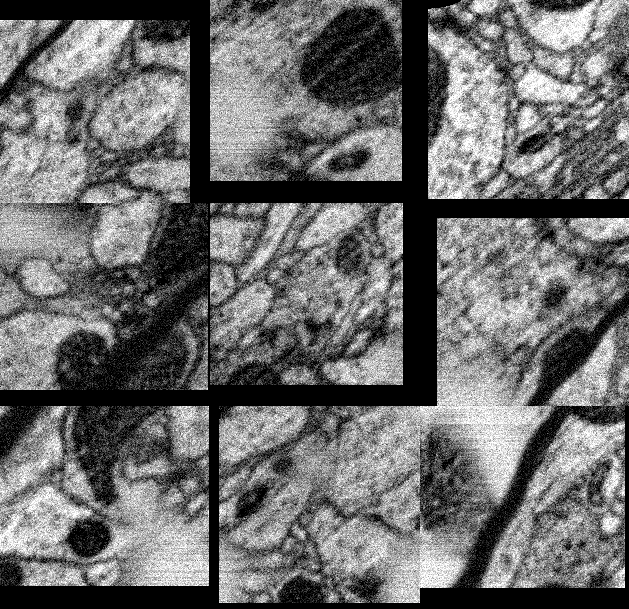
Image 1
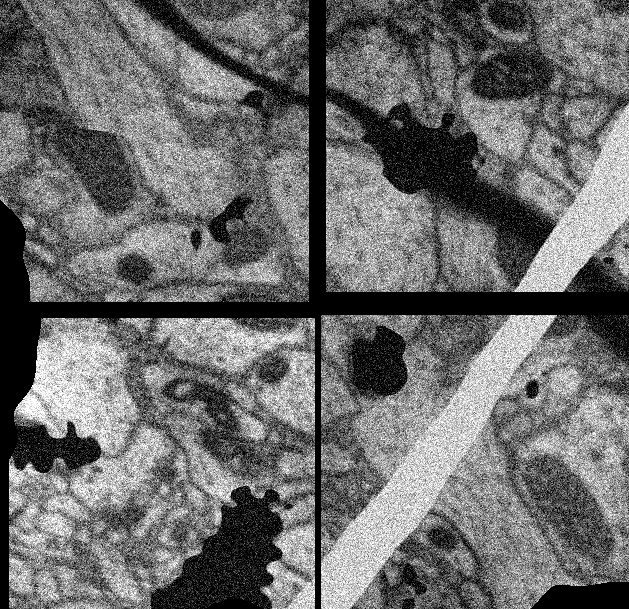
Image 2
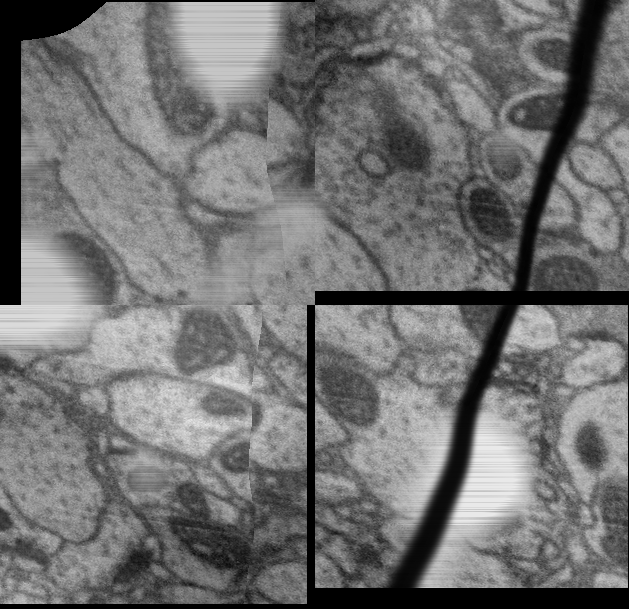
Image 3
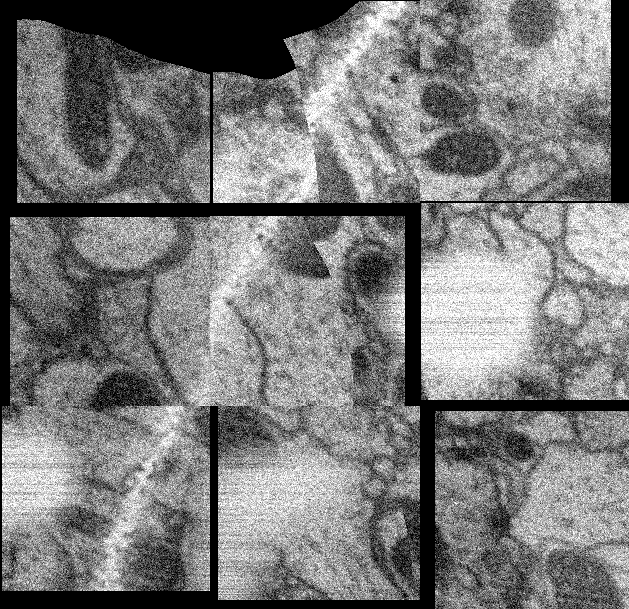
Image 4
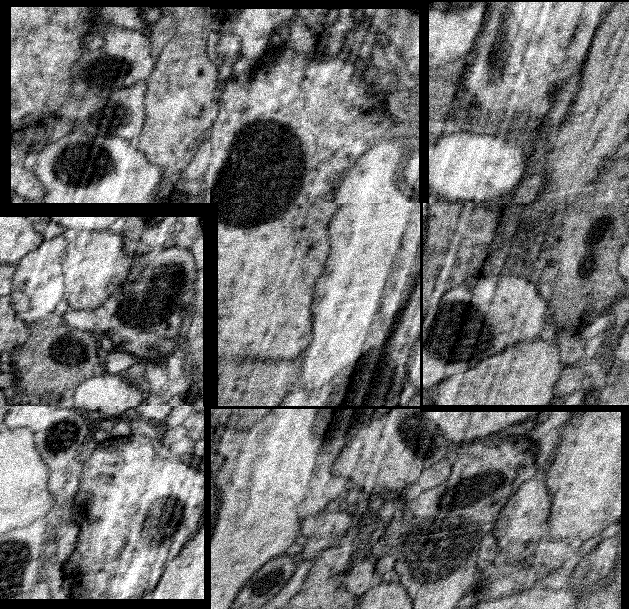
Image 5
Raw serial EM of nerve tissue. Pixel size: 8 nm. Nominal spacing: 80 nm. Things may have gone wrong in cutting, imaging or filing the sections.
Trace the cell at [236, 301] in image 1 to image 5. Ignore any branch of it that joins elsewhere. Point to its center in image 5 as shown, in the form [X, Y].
[95, 265]

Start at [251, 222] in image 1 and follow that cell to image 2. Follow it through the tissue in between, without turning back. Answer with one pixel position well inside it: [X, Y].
[582, 118]

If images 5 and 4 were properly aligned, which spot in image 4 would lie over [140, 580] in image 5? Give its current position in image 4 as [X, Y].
[442, 593]

